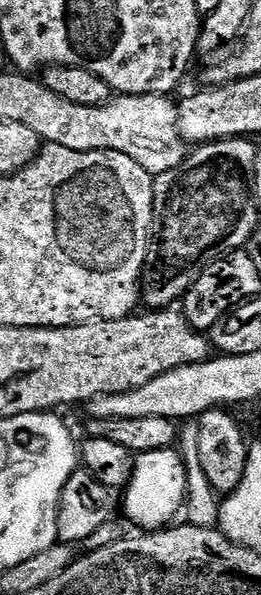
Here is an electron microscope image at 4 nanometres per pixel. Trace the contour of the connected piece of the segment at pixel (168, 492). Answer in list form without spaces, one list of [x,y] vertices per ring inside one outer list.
[[[176,450],[156,451],[137,455],[131,463],[131,474],[124,488],[125,509],[123,515],[146,532],[160,531],[172,524],[173,519],[186,506],[188,473],[185,463]]]

